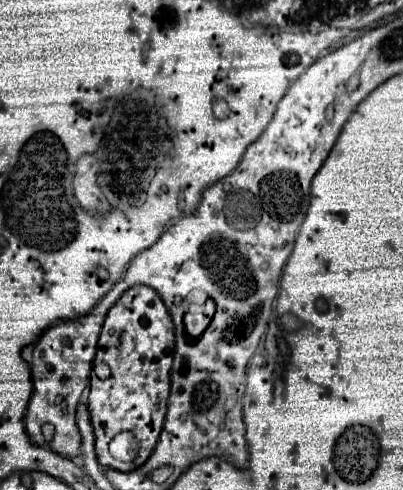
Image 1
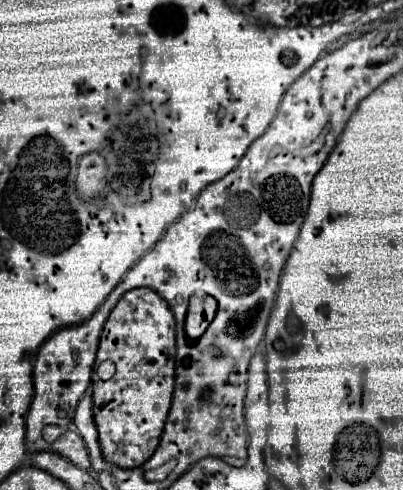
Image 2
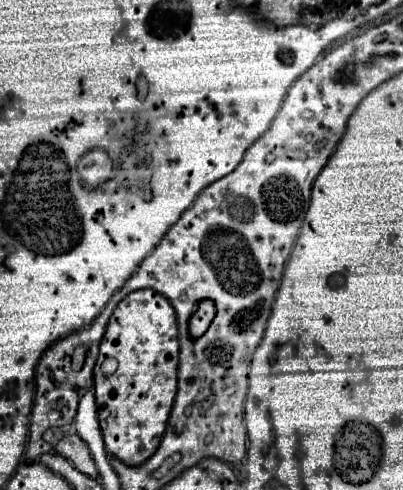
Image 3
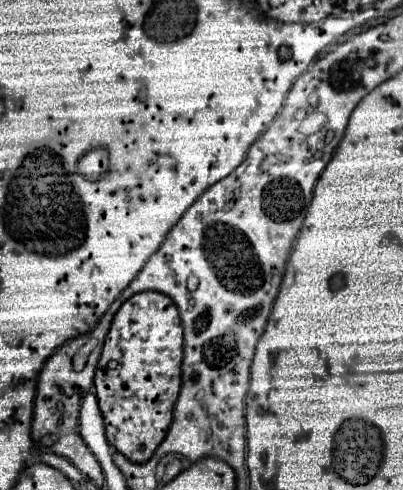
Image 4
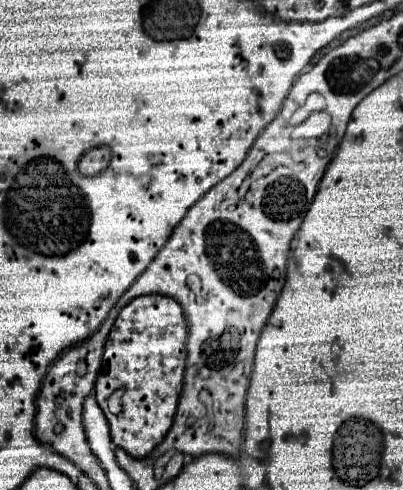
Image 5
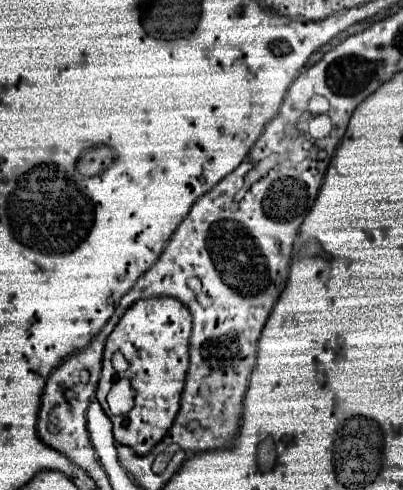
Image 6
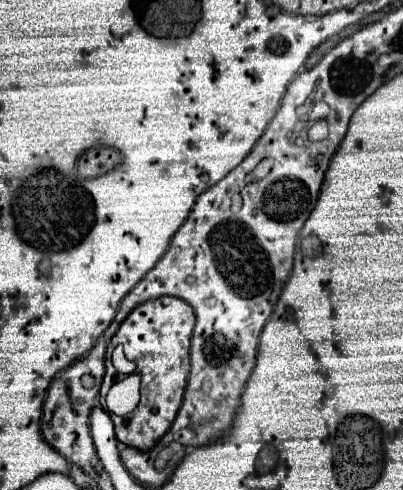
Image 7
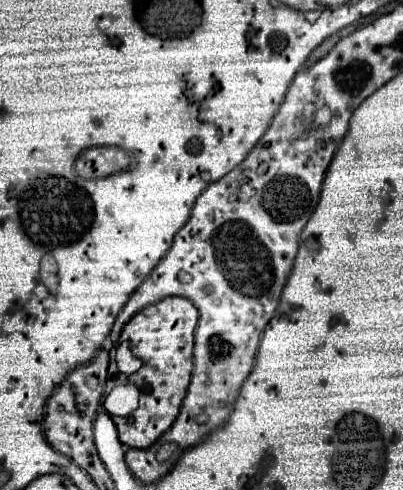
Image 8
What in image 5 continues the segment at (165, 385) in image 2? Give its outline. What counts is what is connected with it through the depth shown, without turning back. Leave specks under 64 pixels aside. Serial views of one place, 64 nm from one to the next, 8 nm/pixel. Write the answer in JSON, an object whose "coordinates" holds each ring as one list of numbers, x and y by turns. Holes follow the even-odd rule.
{"coordinates":[[160,294,132,300,122,308,110,330,102,370,96,380,96,400,110,422,112,442,134,458,148,456,172,426,186,368,186,334,188,324,182,306,170,296],[120,386,126,386,124,410,110,414,106,400]]}

